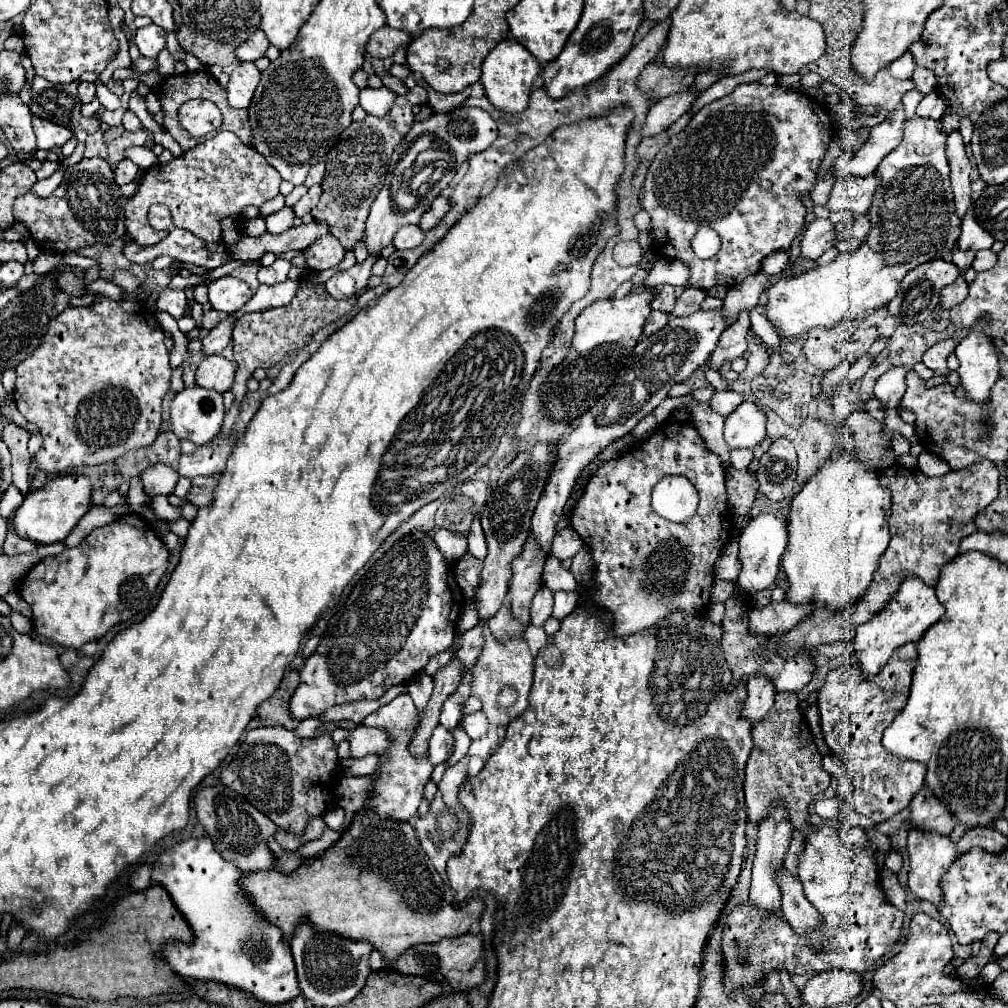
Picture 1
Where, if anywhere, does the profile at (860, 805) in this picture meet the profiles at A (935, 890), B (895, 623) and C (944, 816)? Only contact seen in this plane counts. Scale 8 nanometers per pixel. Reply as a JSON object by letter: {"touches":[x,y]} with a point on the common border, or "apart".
{"A":"apart","B":{"touches":[884,665]},"C":{"touches":[915,794]}}

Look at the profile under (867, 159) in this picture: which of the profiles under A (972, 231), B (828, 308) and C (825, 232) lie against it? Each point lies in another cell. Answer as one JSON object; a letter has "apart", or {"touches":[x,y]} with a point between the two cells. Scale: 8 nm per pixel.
{"A":"apart","B":{"touches":[892,149]},"C":"apart"}

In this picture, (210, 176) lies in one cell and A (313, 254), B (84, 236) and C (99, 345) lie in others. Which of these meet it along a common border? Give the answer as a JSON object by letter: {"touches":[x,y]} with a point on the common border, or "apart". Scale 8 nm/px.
{"A":"apart","B":{"touches":[124,215]},"C":"apart"}

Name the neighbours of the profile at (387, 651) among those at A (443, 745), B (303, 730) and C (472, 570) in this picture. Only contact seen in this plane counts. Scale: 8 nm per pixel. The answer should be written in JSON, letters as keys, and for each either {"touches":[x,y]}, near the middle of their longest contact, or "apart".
{"A":"apart","B":{"touches":[306,718]},"C":{"touches":[457,583]}}

